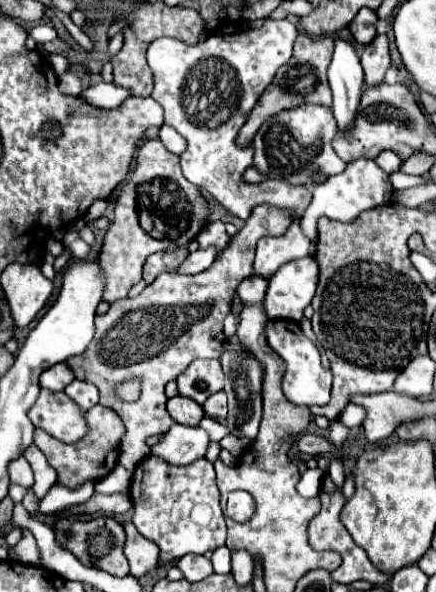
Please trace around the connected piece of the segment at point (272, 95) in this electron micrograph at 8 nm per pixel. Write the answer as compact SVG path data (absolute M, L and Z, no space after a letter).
M301 32L295 40L295 50L291 60L275 74L273 84L265 88L265 92L261 94L257 106L253 108L253 112L249 114L247 124L241 128L241 134L237 138L239 144L251 144L255 132L259 130L259 126L273 114L293 108L301 102L313 102L313 104L323 104L323 106L331 106L331 92L329 92L329 82L327 82L327 66L329 60L333 56L333 38L323 36L323 38L311 38L305 32Z

